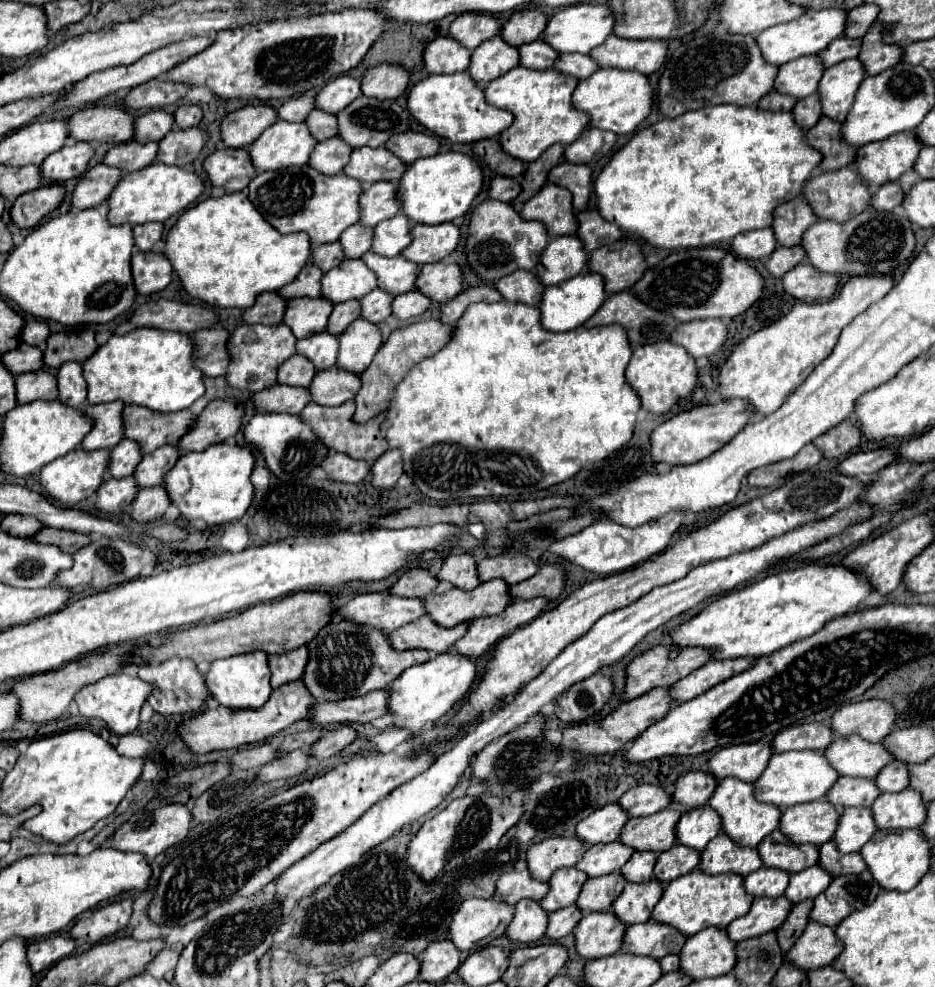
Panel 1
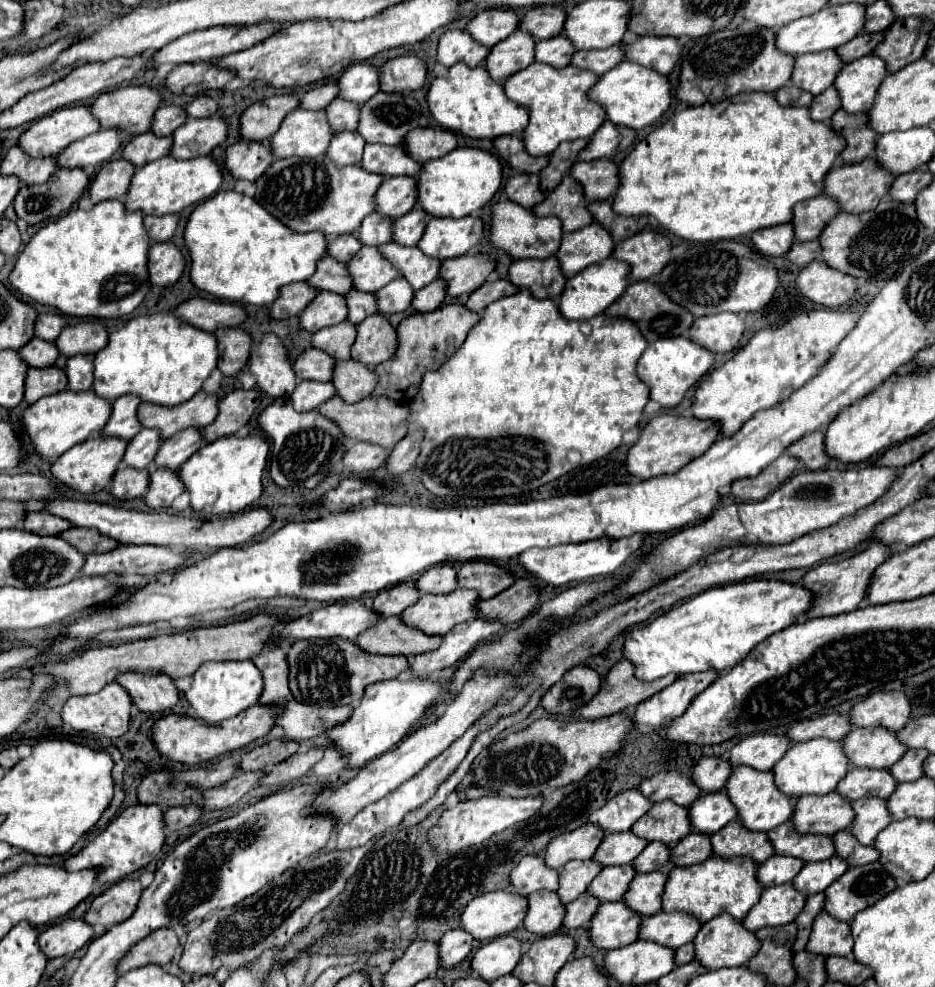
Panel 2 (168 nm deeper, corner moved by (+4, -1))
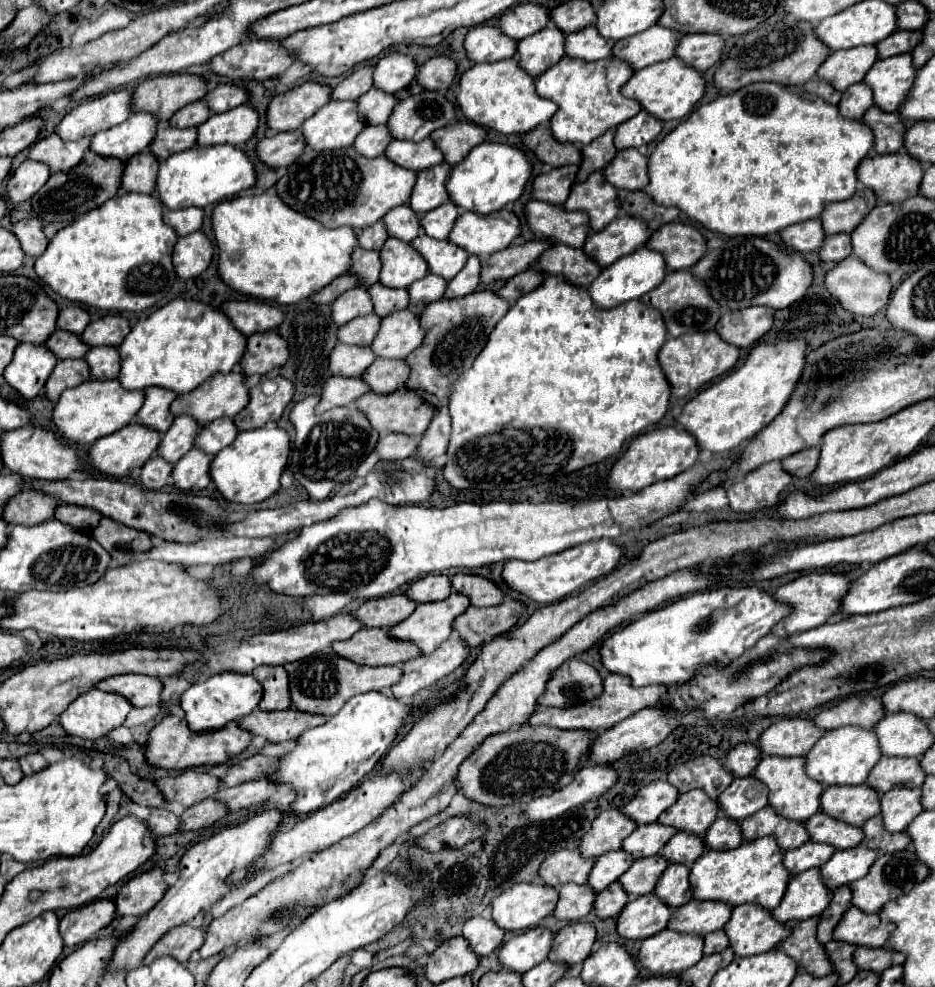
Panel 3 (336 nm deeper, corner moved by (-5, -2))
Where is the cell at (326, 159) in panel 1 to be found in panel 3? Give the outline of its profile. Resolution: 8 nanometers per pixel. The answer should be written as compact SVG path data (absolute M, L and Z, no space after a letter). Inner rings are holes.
M366 126L354 142L354 148L358 150L358 154L362 154L364 158L378 158L384 154L388 142L390 142L390 134L386 130L386 126Z

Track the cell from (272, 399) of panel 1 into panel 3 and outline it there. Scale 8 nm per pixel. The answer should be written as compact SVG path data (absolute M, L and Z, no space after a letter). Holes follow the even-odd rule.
M328 378L322 386L320 402L316 414L322 414L336 406L350 406L358 396L366 394L370 388L360 378Z

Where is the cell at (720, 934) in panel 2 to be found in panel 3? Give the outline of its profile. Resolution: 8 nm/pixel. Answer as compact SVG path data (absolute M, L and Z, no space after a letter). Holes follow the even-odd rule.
M736 906L724 932L736 958L764 954L790 934L790 930L770 916L770 912L758 910L756 906Z

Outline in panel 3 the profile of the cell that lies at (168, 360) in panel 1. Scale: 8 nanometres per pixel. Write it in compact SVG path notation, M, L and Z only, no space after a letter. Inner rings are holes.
M176 298L146 320L134 324L130 334L118 346L118 382L124 390L158 386L176 394L188 394L206 384L218 372L232 372L232 368L240 362L244 348L246 338L222 312L202 302Z

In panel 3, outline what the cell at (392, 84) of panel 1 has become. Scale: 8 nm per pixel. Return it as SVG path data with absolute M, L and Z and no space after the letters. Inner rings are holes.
M434 56L422 64L418 64L416 82L424 90L448 90L454 82L456 64L448 56Z

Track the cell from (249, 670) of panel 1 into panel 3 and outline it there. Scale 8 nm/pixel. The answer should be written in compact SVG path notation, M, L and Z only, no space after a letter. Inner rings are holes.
M222 672L214 674L206 680L198 680L182 694L182 710L184 718L194 732L206 732L206 730L218 730L226 726L232 720L240 720L246 714L250 714L260 698L264 694L264 688L258 680L252 678L252 674L238 674L238 672Z

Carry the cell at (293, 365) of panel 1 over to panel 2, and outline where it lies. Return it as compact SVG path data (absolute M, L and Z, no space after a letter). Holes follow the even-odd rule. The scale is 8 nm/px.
M311 347L307 349L293 365L293 371L299 379L313 379L313 381L331 381L333 365L337 365L335 357L329 357L323 349Z

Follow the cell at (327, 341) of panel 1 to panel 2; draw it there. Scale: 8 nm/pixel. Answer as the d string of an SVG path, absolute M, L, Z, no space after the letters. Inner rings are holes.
M349 321L325 327L313 335L313 347L319 347L335 359L351 359L351 345L357 337L357 327Z

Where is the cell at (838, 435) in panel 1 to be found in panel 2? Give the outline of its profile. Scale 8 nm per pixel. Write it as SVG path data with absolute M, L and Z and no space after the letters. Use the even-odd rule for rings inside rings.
M821 431L809 433L809 437L803 437L801 441L795 441L793 445L789 445L787 453L791 457L799 459L805 465L805 469L809 469L809 471L819 471L829 461L829 457L825 453L825 439L823 439Z

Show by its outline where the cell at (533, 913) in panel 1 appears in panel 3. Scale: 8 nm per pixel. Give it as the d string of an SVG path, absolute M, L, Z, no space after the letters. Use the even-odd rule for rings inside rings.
M564 884L560 888L560 898L554 910L554 918L558 920L580 920L584 918L590 910L592 910L592 902L594 902L594 894L590 890L590 886L582 884Z

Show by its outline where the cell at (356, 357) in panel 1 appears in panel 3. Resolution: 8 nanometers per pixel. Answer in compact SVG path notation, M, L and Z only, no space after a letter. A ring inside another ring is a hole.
M398 310L380 322L380 330L372 342L372 352L380 358L406 358L424 340L424 330L410 310Z

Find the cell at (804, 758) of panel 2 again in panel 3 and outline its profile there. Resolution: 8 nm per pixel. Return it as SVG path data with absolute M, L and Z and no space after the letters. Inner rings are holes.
M842 726L838 730L826 732L806 754L806 774L808 778L824 784L824 786L858 786L866 782L868 772L872 766L880 760L880 750L878 750L878 740L874 738L872 730L862 730L862 728L848 728Z

